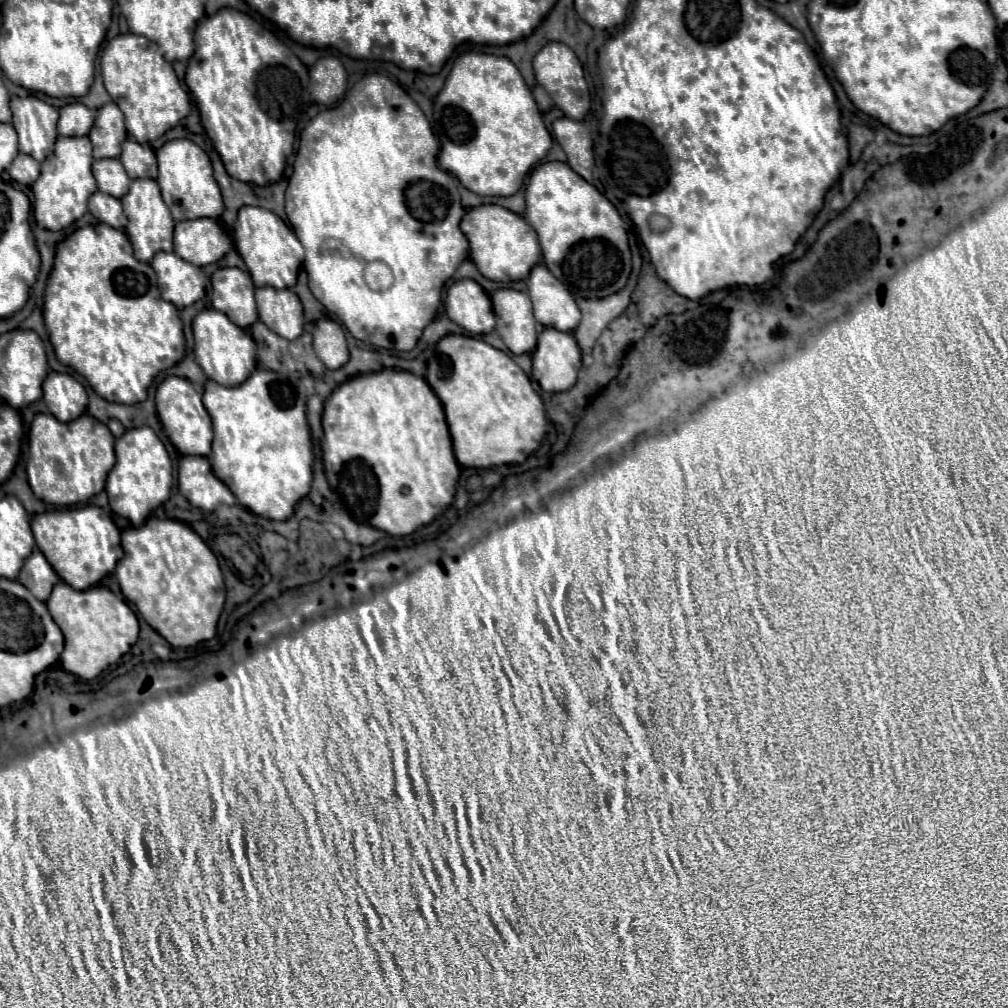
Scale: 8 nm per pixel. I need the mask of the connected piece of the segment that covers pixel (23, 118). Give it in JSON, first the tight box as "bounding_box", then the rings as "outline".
{"bounding_box":[11,95,57,161],"outline":[[[29,95],[25,99],[13,97],[11,111],[13,127],[19,135],[19,151],[35,157],[37,161],[45,161],[57,139],[57,109]]]}

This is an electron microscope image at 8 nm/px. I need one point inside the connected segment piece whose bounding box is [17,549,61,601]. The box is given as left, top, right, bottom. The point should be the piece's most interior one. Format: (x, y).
(37, 575)

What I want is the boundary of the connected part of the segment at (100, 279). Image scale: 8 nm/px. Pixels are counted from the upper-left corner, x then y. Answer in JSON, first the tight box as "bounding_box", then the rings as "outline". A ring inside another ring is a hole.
{"bounding_box":[43,223,185,405],"outline":[[[103,223],[77,229],[57,245],[53,271],[45,289],[43,317],[57,359],[83,375],[95,393],[111,403],[135,405],[145,401],[147,387],[157,373],[177,365],[185,357],[185,337],[179,311],[175,305],[159,297],[155,271],[149,263],[141,263],[133,257],[131,243],[123,231],[111,229]]]}

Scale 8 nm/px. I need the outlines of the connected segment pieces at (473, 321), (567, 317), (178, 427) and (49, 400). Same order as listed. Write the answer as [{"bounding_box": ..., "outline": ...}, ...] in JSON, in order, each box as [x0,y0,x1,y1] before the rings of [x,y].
[{"bounding_box":[445,279,495,335],"outline":[[[461,279],[449,285],[445,311],[451,321],[473,335],[485,335],[495,329],[491,299],[473,279]]]},{"bounding_box":[529,265,581,333],"outline":[[[535,265],[529,275],[529,297],[533,303],[535,319],[545,325],[565,333],[577,329],[581,313],[569,293],[569,289],[555,281],[551,271],[545,265]]]},{"bounding_box":[157,377,213,457],"outline":[[[167,377],[157,387],[157,415],[159,421],[169,437],[169,441],[179,449],[179,453],[195,453],[201,457],[207,457],[211,453],[211,441],[213,441],[213,429],[211,429],[211,417],[205,411],[202,402],[202,394],[197,391],[187,379],[181,377]]]},{"bounding_box":[43,371,87,421],"outline":[[[51,371],[43,383],[43,399],[59,421],[73,421],[87,411],[85,387],[65,373]]]}]

